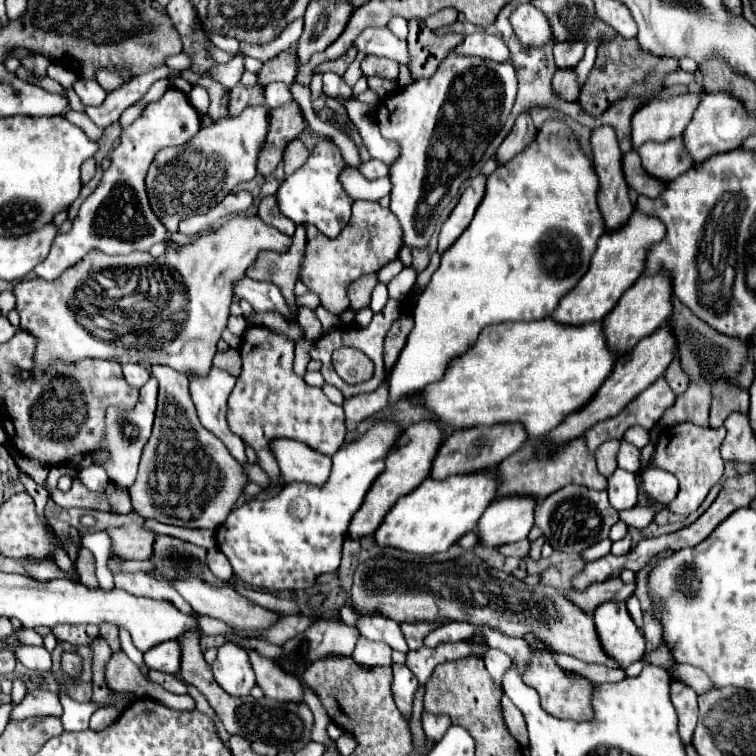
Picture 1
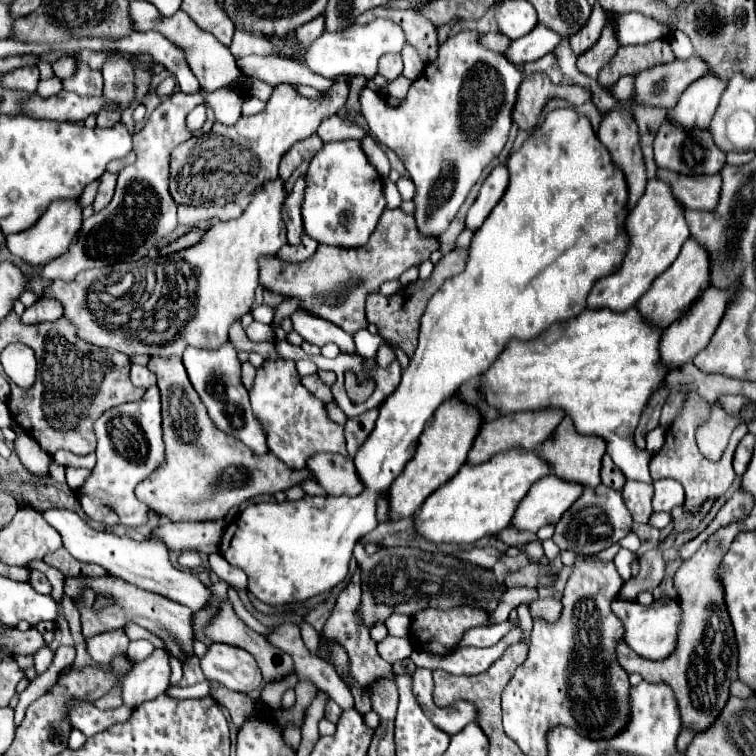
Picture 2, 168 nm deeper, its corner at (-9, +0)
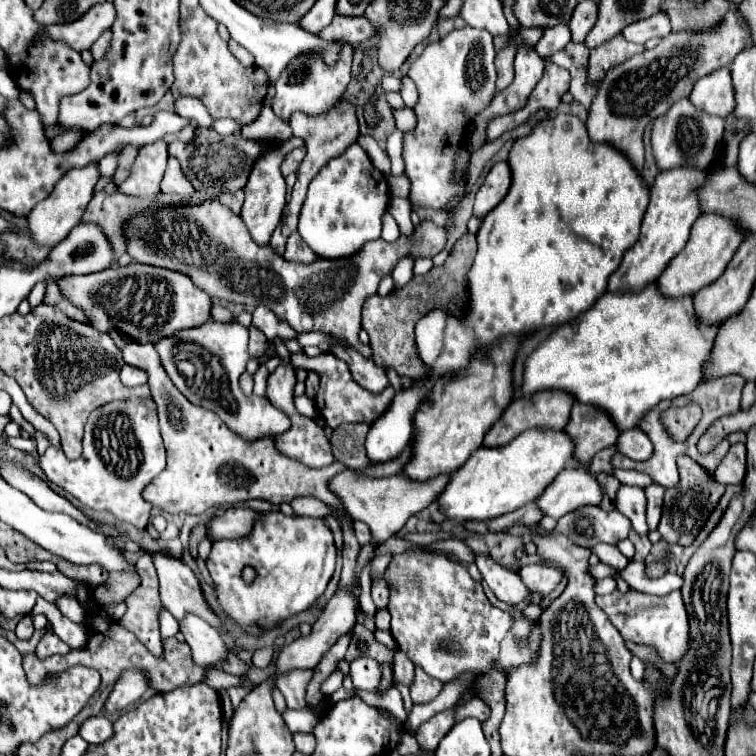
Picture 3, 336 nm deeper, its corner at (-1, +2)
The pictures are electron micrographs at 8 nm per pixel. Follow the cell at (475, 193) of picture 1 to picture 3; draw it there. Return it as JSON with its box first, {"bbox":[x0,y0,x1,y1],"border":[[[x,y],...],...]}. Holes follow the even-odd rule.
{"bbox":[473,162,511,220],"border":[[[497,162],[497,164],[489,170],[489,174],[487,174],[487,178],[485,178],[485,182],[483,182],[483,186],[481,186],[481,188],[477,190],[477,194],[475,194],[473,216],[481,220],[489,210],[493,210],[493,208],[505,198],[509,186],[511,186],[509,164],[507,164],[507,162]]]}

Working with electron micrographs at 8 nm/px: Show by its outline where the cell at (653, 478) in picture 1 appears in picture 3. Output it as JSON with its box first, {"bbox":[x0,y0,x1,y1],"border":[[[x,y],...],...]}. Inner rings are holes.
{"bbox":[645,484,665,530],"border":[[[651,484],[645,488],[645,494],[647,494],[647,524],[651,530],[655,530],[659,524],[659,518],[661,518],[665,488],[659,484]]]}

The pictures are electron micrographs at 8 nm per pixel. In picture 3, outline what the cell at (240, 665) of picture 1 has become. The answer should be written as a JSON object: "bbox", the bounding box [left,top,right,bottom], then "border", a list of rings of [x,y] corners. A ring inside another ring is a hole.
{"bbox":[179,616,229,668],"border":[[[187,616],[187,620],[183,620],[183,624],[179,626],[185,636],[185,642],[191,646],[191,656],[197,666],[207,668],[223,664],[227,660],[229,648],[225,646],[219,632],[207,622],[199,620],[197,616]]]}

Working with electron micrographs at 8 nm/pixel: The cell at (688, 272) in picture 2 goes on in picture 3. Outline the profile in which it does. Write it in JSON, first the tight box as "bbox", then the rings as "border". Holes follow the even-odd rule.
{"bbox":[657,214,743,298],"border":[[[701,214],[695,220],[695,224],[691,226],[691,236],[689,236],[685,248],[667,264],[665,272],[659,276],[659,282],[657,282],[659,292],[663,292],[663,296],[667,296],[667,298],[693,296],[703,286],[715,282],[723,274],[727,262],[733,258],[741,240],[743,240],[743,236],[741,236],[739,228],[729,218],[721,218],[715,214]]]}

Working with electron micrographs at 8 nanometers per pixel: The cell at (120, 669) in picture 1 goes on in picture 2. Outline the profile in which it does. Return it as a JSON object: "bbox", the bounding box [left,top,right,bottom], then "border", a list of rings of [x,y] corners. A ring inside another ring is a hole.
{"bbox":[87,630,129,664],"border":[[[109,630],[109,632],[103,632],[99,636],[89,638],[87,652],[95,662],[109,664],[113,660],[113,656],[127,654],[127,644],[129,644],[129,638],[123,630]]]}

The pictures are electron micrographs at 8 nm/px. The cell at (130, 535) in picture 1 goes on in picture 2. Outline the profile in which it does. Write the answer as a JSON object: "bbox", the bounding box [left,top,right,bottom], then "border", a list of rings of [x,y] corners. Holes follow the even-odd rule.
{"bbox":[155,520,227,554],"border":[[[211,520],[211,522],[169,522],[155,530],[155,536],[163,538],[167,548],[173,552],[181,550],[199,550],[211,554],[219,550],[219,542],[223,538],[223,530],[227,528],[227,520]]]}

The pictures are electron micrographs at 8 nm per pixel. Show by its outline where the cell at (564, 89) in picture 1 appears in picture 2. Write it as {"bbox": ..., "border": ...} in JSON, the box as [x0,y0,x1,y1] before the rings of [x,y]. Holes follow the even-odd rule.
{"bbox":[577,18,621,78],"border":[[[609,18],[603,32],[601,32],[601,36],[599,36],[599,40],[595,42],[595,46],[591,46],[591,50],[587,50],[579,56],[579,62],[577,62],[579,70],[583,74],[591,76],[591,78],[597,78],[599,70],[613,58],[613,54],[617,52],[619,46],[621,44],[615,38],[615,24]]]}

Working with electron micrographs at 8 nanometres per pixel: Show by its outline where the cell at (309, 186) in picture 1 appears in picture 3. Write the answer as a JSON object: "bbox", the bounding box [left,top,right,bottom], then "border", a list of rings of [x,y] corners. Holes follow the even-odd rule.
{"bbox":[299,142,387,258],"border":[[[355,142],[341,156],[331,158],[311,180],[307,198],[301,206],[299,234],[319,258],[351,256],[359,252],[367,240],[381,236],[381,214],[387,204],[387,178]]]}

